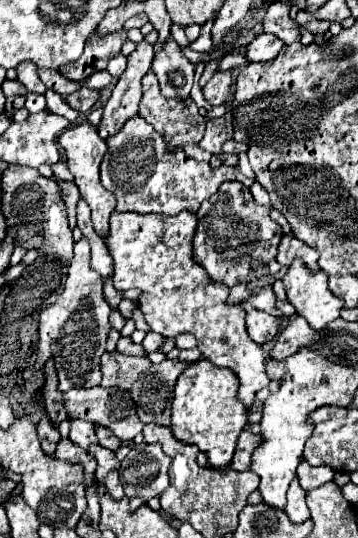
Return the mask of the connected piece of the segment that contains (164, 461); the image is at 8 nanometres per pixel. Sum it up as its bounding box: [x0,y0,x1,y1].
[120,443,170,511]

